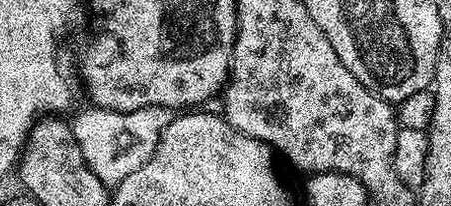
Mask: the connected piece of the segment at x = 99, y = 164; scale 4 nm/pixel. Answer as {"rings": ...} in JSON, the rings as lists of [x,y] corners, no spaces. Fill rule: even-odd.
{"rings":[[[94,105],[88,106],[88,108],[88,111],[81,112],[76,119],[70,120],[71,128],[77,137],[77,145],[81,145],[81,153],[85,157],[89,169],[109,189],[118,187],[121,181],[125,181],[125,177],[129,177],[129,173],[141,169],[145,165],[145,161],[149,161],[149,157],[153,157],[161,133],[170,125],[173,118],[172,112],[166,107],[146,107],[136,111],[106,111],[105,108]]]}

